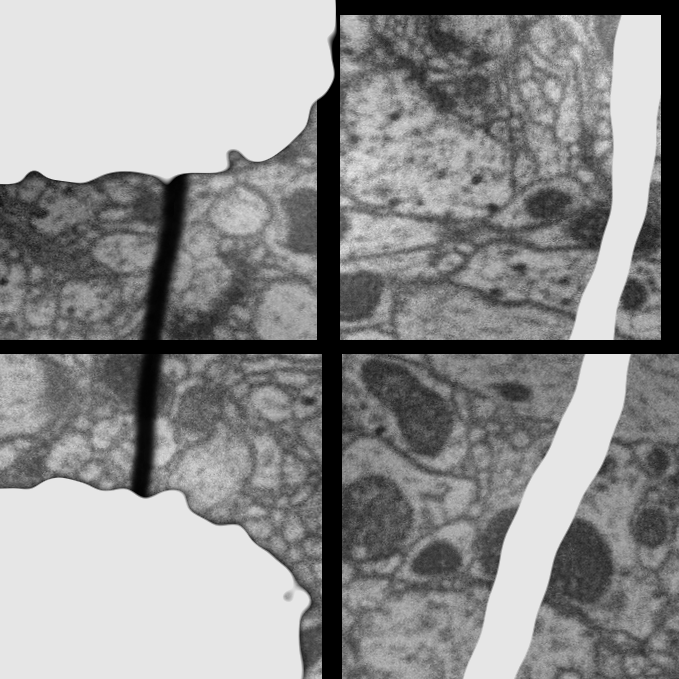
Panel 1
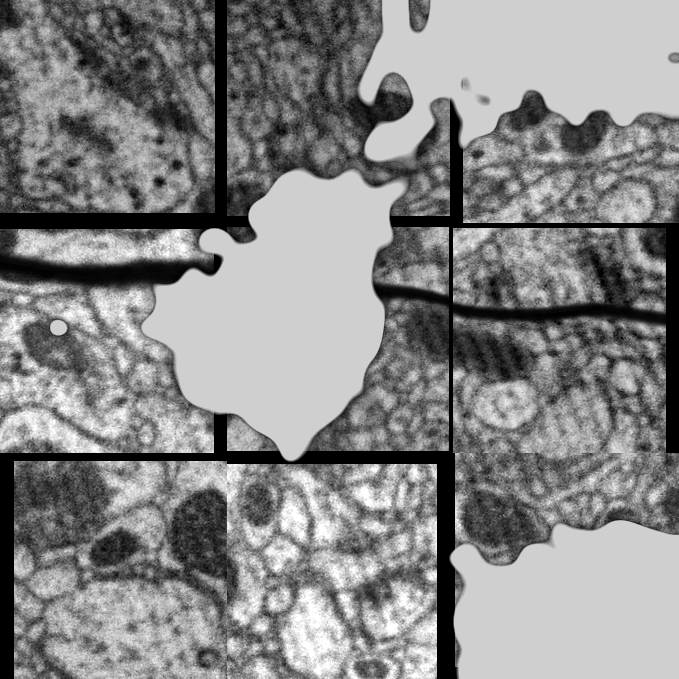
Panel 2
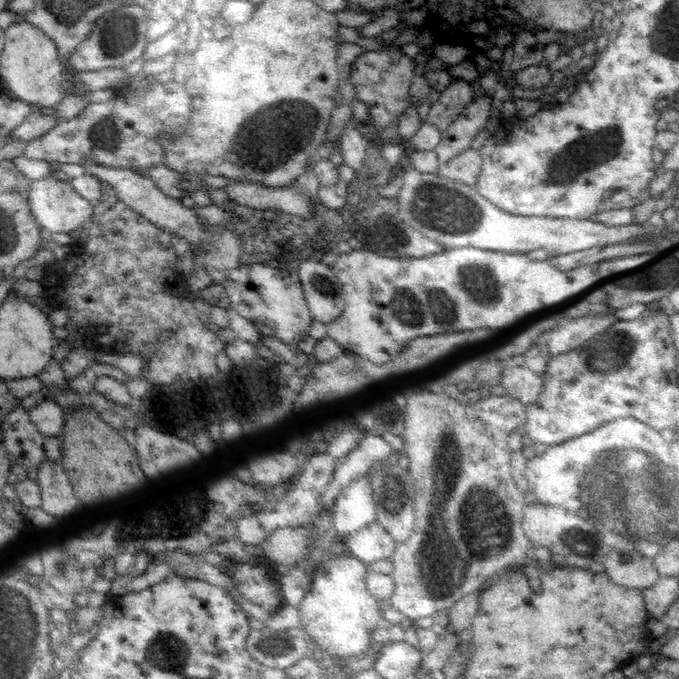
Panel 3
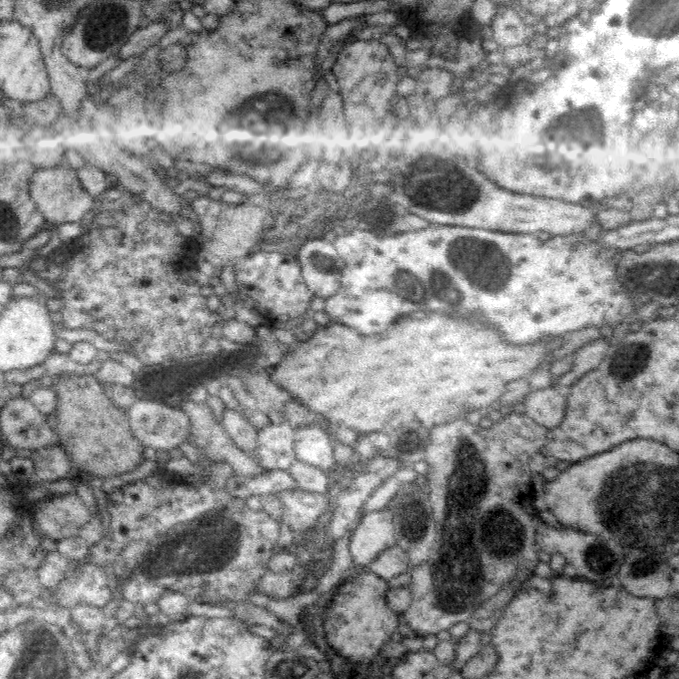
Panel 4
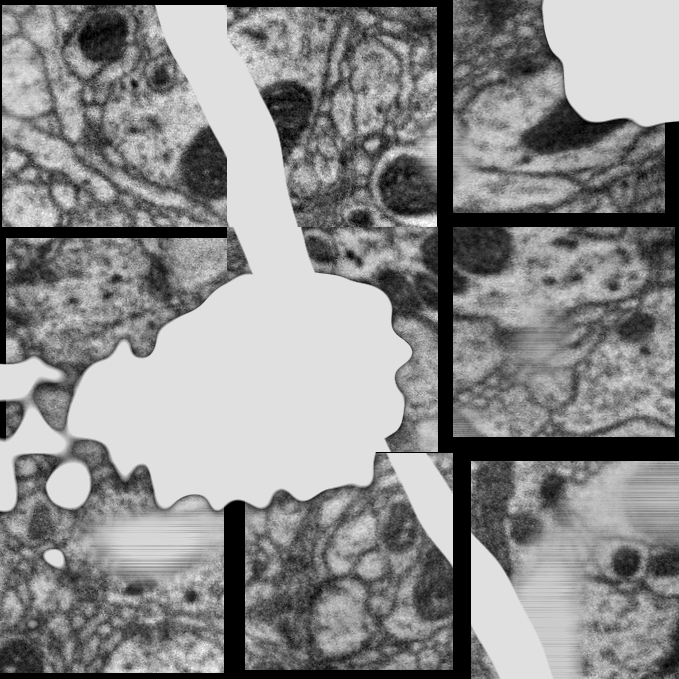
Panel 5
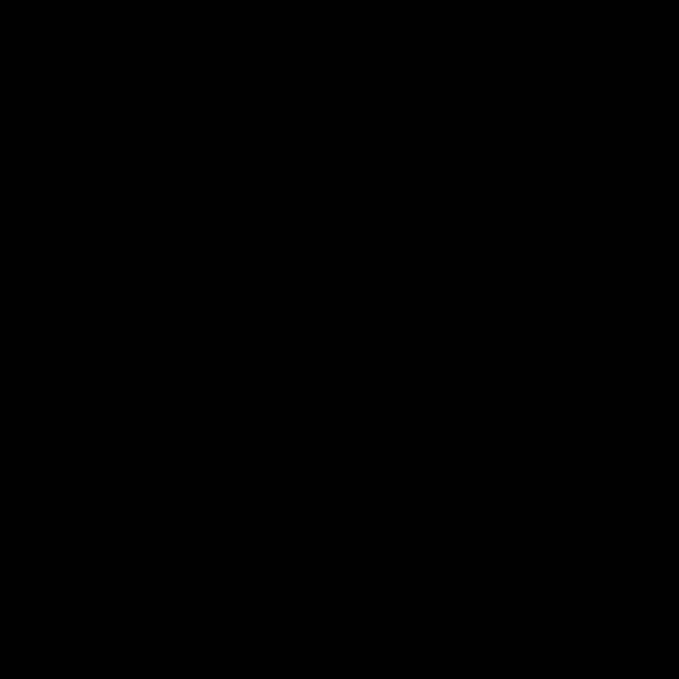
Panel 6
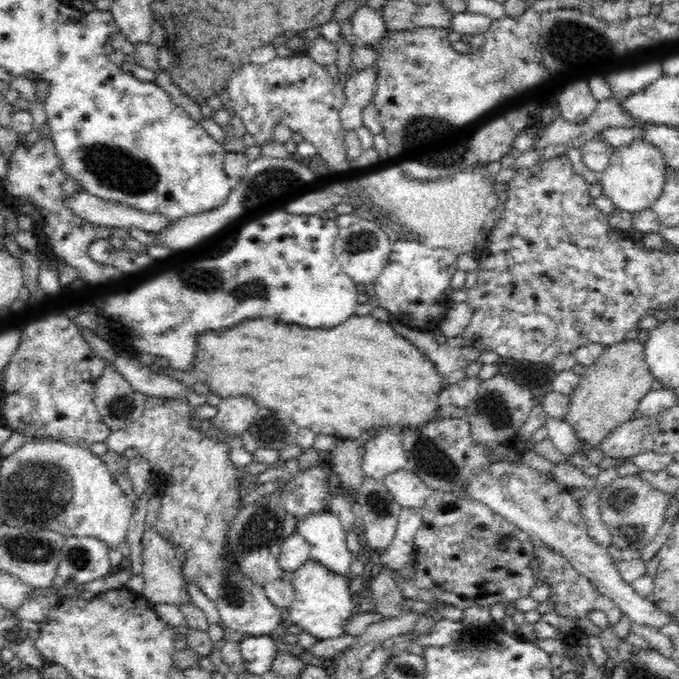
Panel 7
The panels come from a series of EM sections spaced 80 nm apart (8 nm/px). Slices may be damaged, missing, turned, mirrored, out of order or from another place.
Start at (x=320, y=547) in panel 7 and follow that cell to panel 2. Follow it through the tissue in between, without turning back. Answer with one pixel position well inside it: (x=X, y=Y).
(x=292, y=518)

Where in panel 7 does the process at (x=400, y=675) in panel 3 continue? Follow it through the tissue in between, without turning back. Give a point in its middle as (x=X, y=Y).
(x=258, y=654)

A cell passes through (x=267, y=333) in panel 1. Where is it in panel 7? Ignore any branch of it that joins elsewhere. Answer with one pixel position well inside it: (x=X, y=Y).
(x=673, y=355)

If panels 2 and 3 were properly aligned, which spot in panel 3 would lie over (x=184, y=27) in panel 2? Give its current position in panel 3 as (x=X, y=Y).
(x=489, y=46)

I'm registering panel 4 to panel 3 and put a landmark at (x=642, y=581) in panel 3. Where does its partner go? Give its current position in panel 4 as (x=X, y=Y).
(x=657, y=592)

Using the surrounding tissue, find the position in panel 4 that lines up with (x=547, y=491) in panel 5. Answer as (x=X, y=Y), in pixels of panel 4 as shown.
(x=522, y=491)

